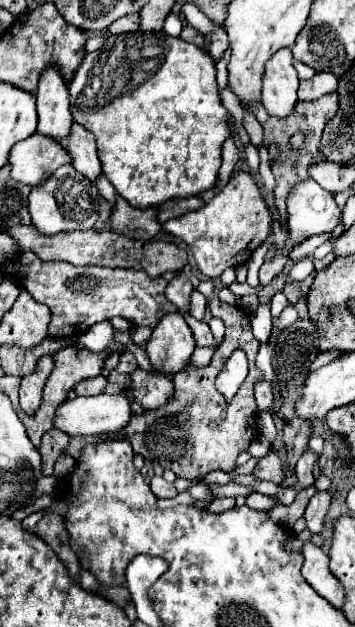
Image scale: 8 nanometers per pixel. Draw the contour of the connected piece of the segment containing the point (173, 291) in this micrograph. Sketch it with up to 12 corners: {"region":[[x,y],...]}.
{"region":[[179,272],[165,290],[169,302],[189,312],[191,280]]}

